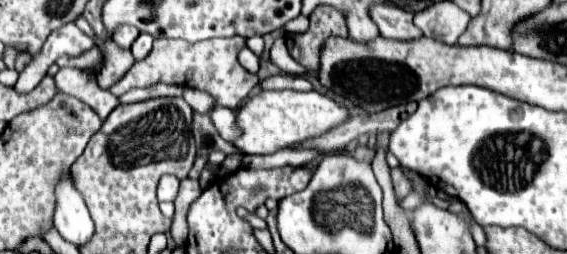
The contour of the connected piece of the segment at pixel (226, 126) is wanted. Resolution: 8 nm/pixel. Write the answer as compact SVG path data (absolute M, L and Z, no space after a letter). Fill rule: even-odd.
M216 106L216 108L210 112L210 118L212 118L216 130L220 132L220 136L222 136L224 140L232 142L232 140L236 140L238 136L242 136L240 128L238 128L236 122L234 122L234 110L228 110L228 108L224 108L224 106Z

